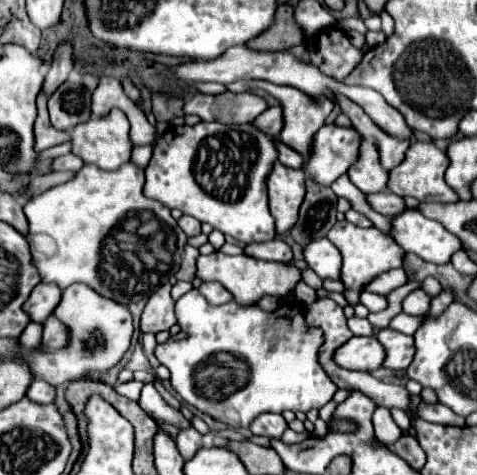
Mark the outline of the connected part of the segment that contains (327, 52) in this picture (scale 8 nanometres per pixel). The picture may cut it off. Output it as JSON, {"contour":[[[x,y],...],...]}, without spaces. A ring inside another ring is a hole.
{"contour":[[[335,26],[319,34],[317,50],[323,58],[319,69],[325,75],[344,80],[363,58],[363,52],[351,44],[351,40]]]}

